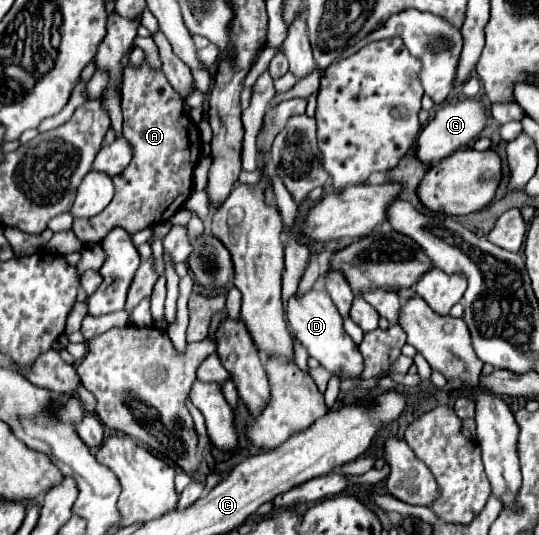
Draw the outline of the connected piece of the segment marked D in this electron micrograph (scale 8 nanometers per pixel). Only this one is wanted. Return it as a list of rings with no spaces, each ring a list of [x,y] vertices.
[[[311,288],[305,294],[293,294],[287,302],[287,322],[289,322],[289,330],[293,334],[295,340],[299,340],[305,350],[309,352],[309,356],[317,358],[321,366],[325,366],[331,374],[335,372],[343,372],[341,378],[359,378],[361,370],[363,370],[363,358],[357,350],[357,344],[351,340],[349,334],[345,334],[343,330],[343,320],[341,314],[335,310],[333,300],[329,298],[325,288]]]

